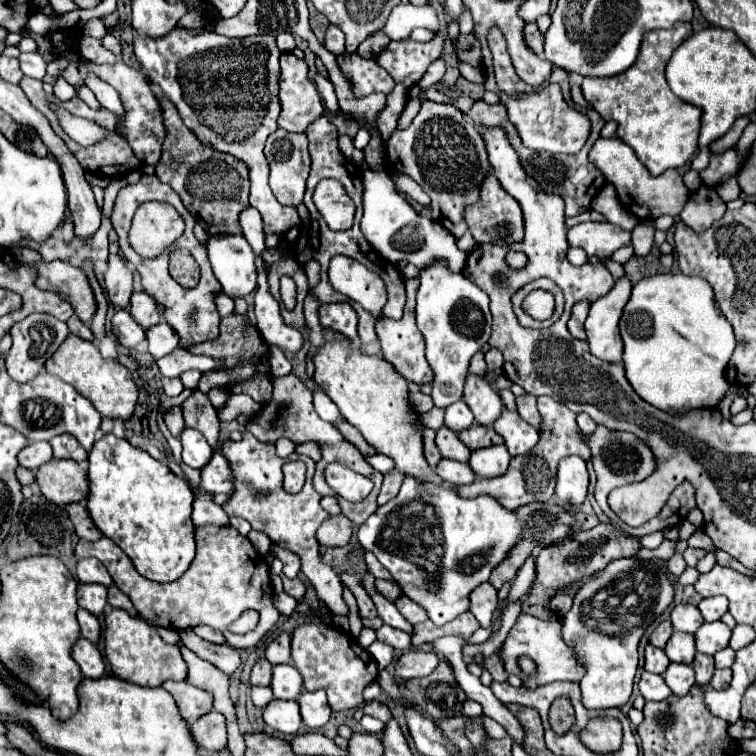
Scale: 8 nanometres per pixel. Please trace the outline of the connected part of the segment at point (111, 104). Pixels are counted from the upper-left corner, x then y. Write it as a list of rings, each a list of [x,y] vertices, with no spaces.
[[[87,73],[87,87],[95,93],[97,101],[99,101],[103,107],[107,107],[107,109],[111,109],[113,113],[119,115],[119,125],[117,125],[117,127],[121,127],[121,123],[123,123],[123,113],[125,113],[125,111],[123,111],[119,93],[117,93],[111,85],[107,85],[103,79],[95,77],[95,73]]]

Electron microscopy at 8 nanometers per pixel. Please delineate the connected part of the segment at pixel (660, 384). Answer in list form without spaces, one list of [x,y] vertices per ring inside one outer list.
[[[683,273],[643,277],[637,285],[633,285],[633,293],[623,309],[619,329],[625,343],[623,363],[627,379],[637,395],[657,409],[667,413],[685,413],[695,407],[715,407],[727,393],[729,383],[725,379],[725,367],[735,349],[735,335],[733,327],[725,321],[715,303],[711,285],[701,277],[687,277]]]

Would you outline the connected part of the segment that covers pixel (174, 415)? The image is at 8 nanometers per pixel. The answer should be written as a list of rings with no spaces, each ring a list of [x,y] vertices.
[[[173,407],[169,413],[165,413],[165,423],[171,431],[173,437],[179,437],[181,431],[185,429],[185,421],[183,421],[183,415],[181,415],[181,407]]]

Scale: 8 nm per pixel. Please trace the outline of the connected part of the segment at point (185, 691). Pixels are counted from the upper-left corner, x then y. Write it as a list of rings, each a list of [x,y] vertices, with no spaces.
[[[165,681],[163,689],[173,695],[185,721],[197,721],[213,709],[213,695],[187,681]]]

